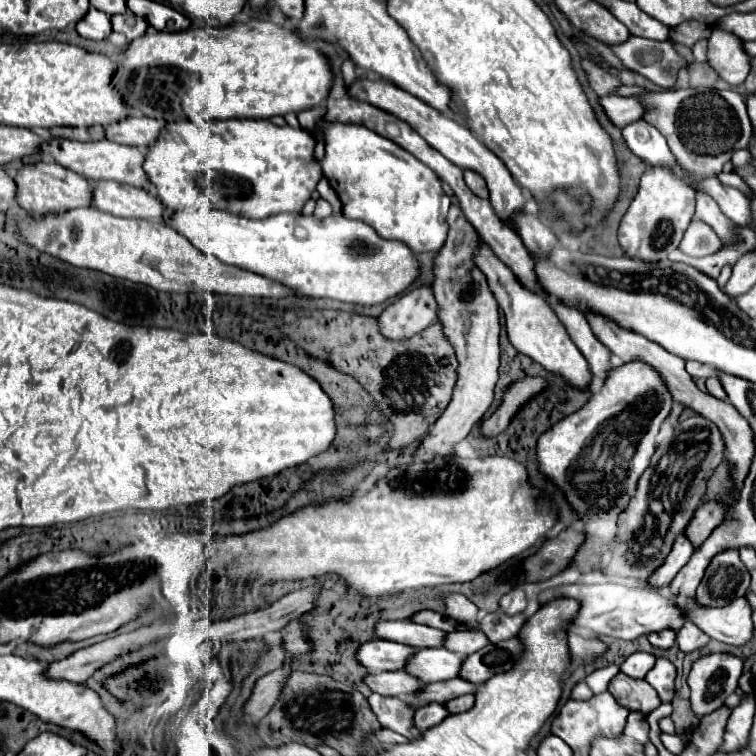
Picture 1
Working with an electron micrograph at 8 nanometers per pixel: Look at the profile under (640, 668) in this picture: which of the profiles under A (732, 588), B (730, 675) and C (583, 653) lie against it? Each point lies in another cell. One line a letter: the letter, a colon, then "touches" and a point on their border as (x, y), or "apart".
A: apart
B: apart
C: apart

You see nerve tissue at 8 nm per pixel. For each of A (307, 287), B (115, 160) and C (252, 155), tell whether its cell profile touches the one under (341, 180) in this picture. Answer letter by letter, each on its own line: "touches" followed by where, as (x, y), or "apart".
A: touches (378, 233)
B: apart
C: touches (322, 169)

